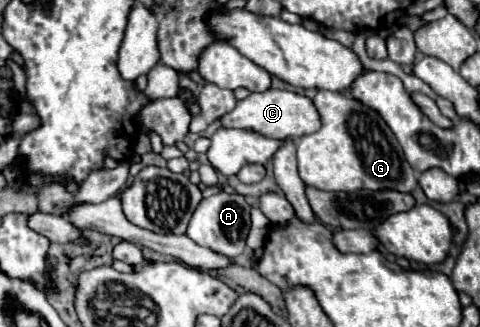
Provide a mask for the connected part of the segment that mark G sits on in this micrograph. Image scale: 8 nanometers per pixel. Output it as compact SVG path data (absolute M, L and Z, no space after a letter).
M318 90L318 94L314 96L314 104L320 112L322 128L298 140L298 174L304 180L304 184L330 192L354 192L354 190L396 190L404 194L414 192L414 188L418 186L416 172L406 162L398 140L394 138L392 130L376 110L360 104L358 100L354 100L344 92L328 92L328 90Z

